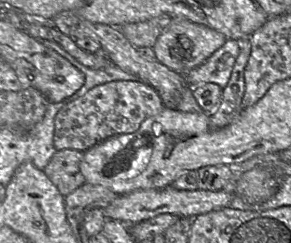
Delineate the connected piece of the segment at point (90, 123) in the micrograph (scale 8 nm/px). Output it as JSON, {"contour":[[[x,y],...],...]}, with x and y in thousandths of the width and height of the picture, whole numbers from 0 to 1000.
{"contour":[[[412,329],[344,346],[223,424],[196,461],[186,609],[192,621],[254,613],[289,626],[375,564],[467,543],[502,490],[543,469],[560,440],[540,374],[491,333]]]}

